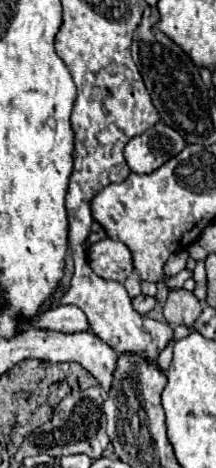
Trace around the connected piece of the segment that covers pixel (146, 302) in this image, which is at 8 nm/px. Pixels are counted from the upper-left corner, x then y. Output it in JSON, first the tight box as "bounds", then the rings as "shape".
{"bounds":[132,294,154,314],"shape":[[[138,294],[136,298],[132,298],[132,306],[136,308],[136,312],[140,314],[148,314],[152,308],[154,308],[154,298],[152,296],[144,296],[144,294]]]}

